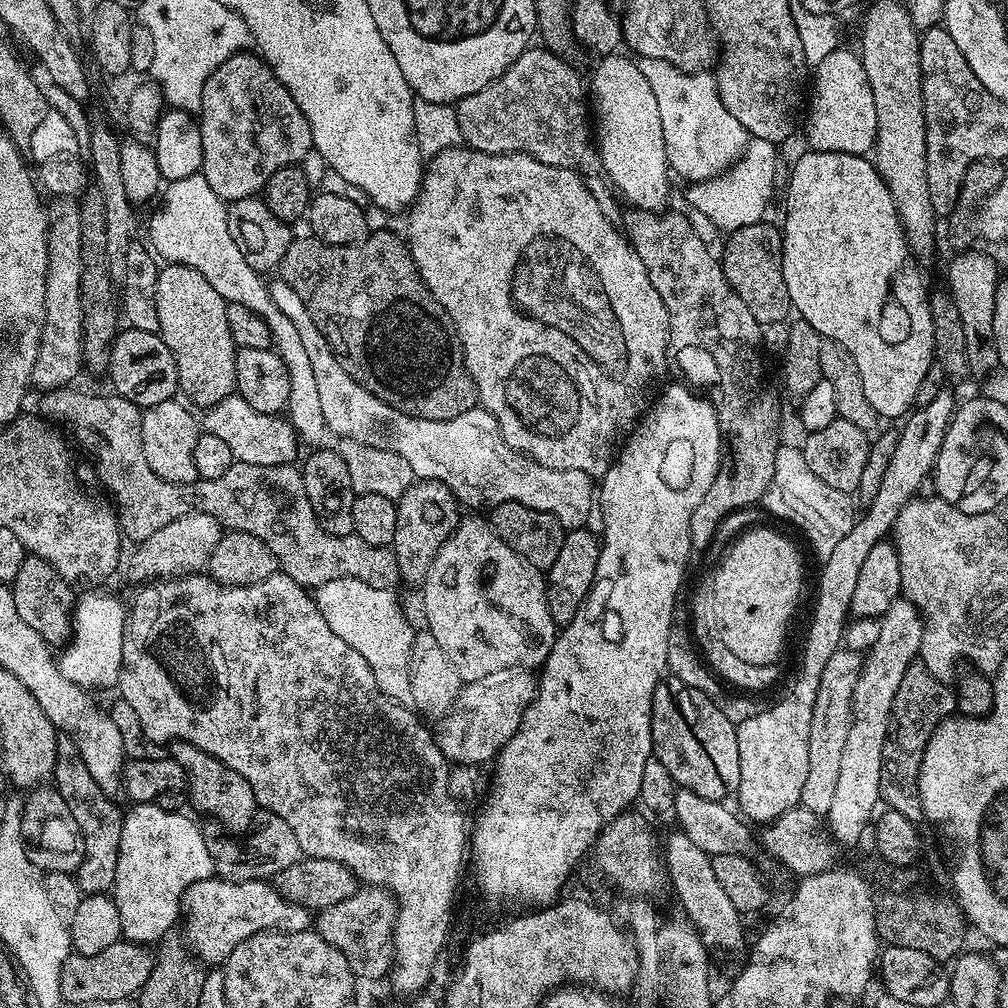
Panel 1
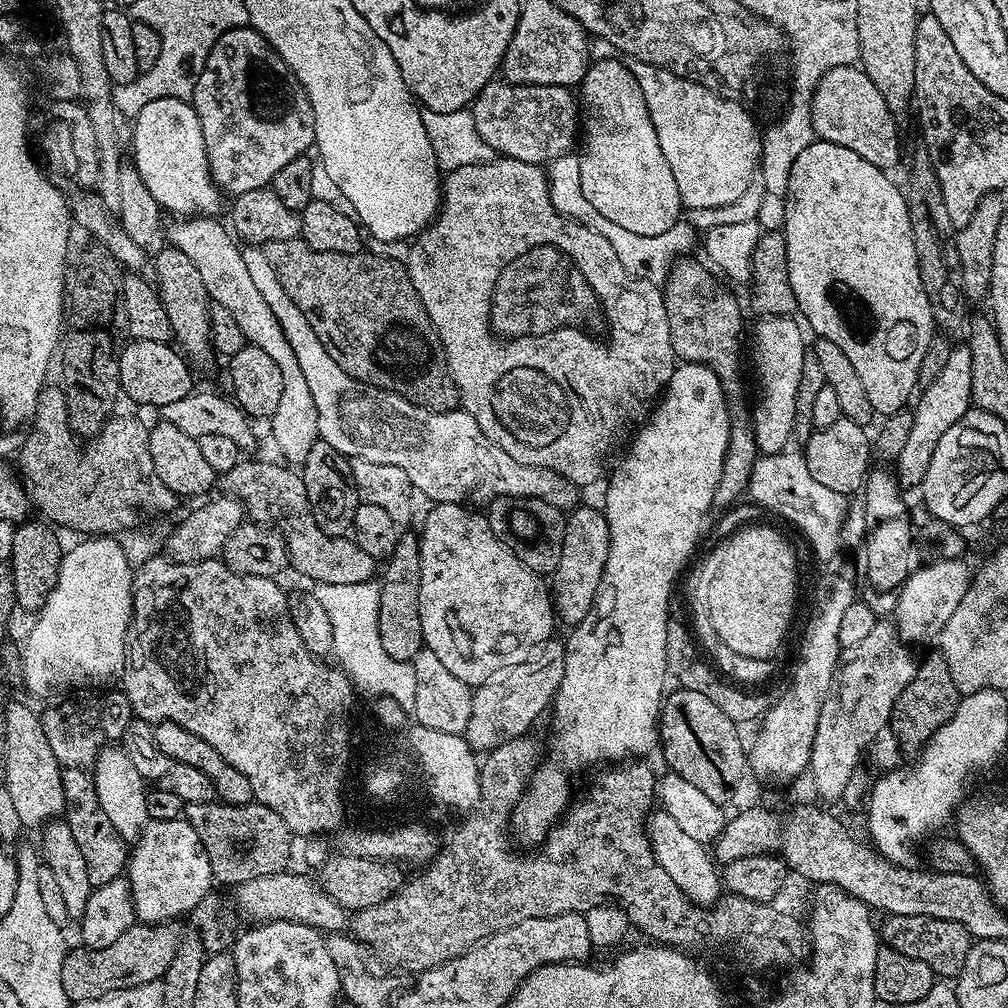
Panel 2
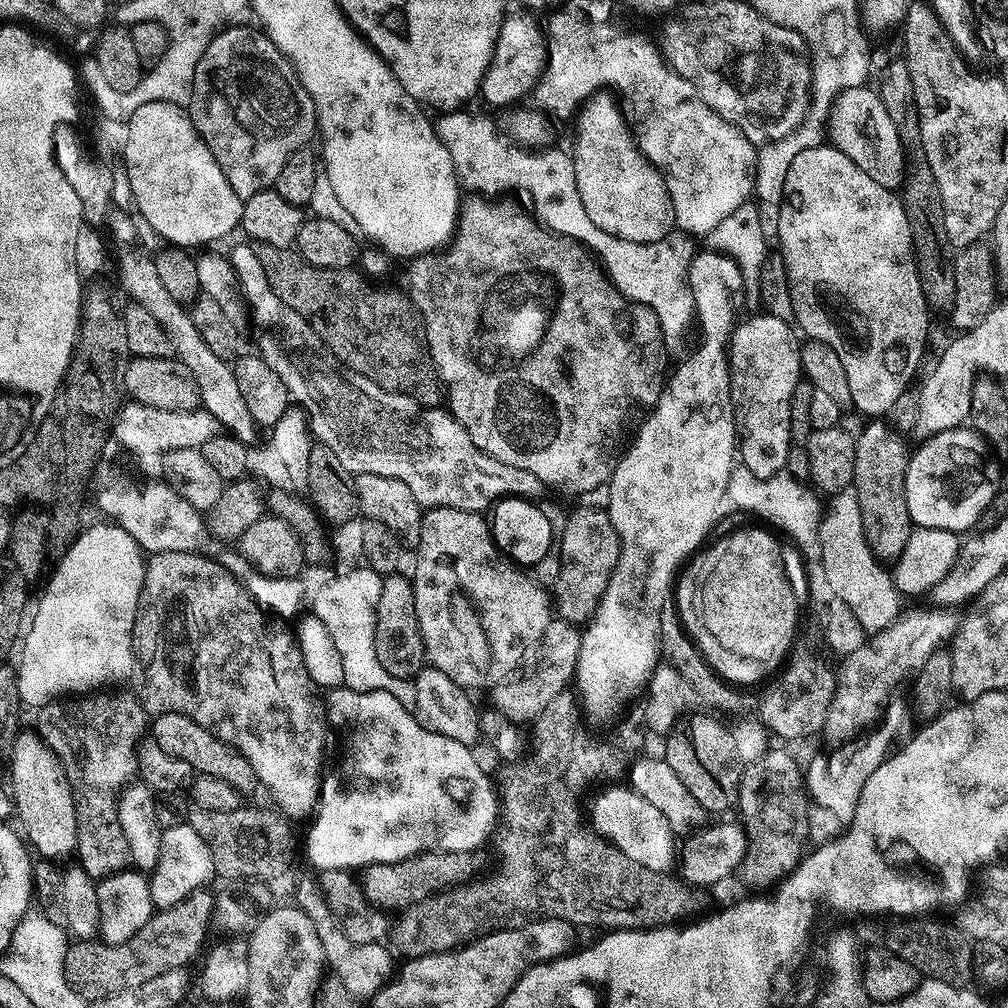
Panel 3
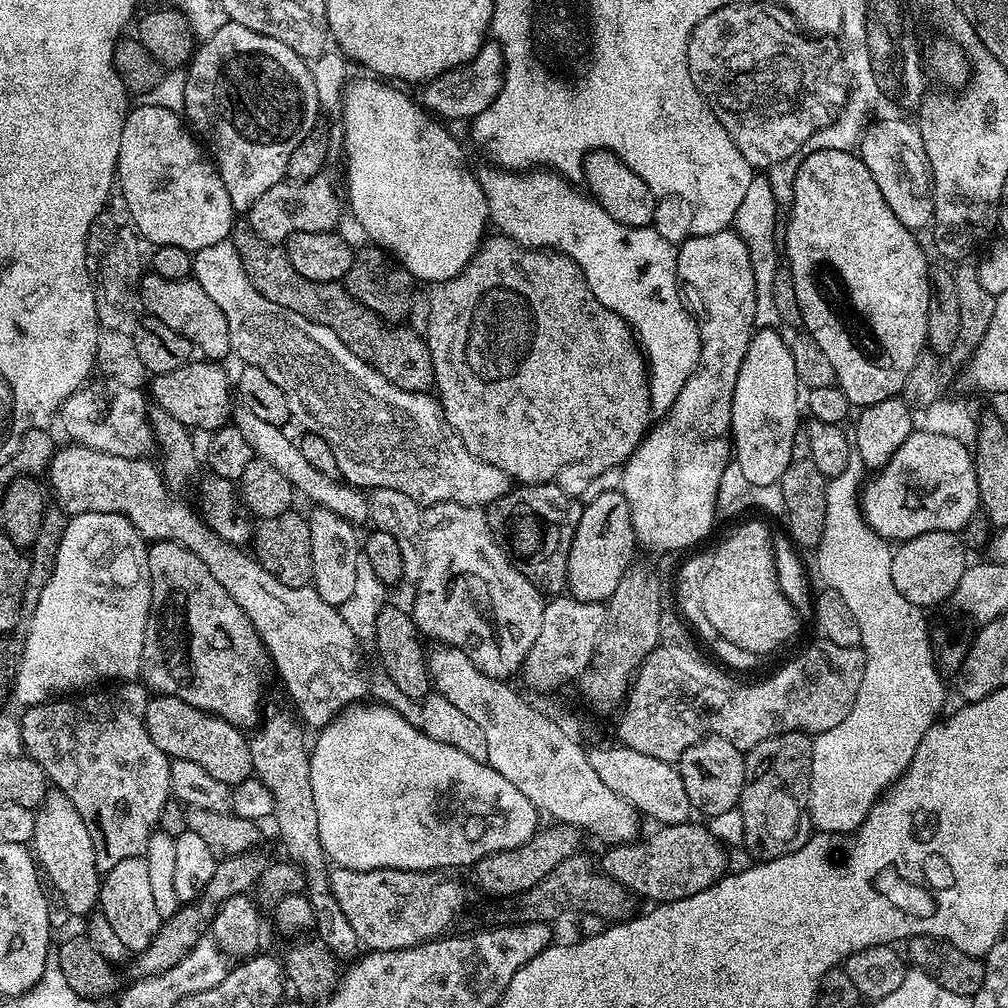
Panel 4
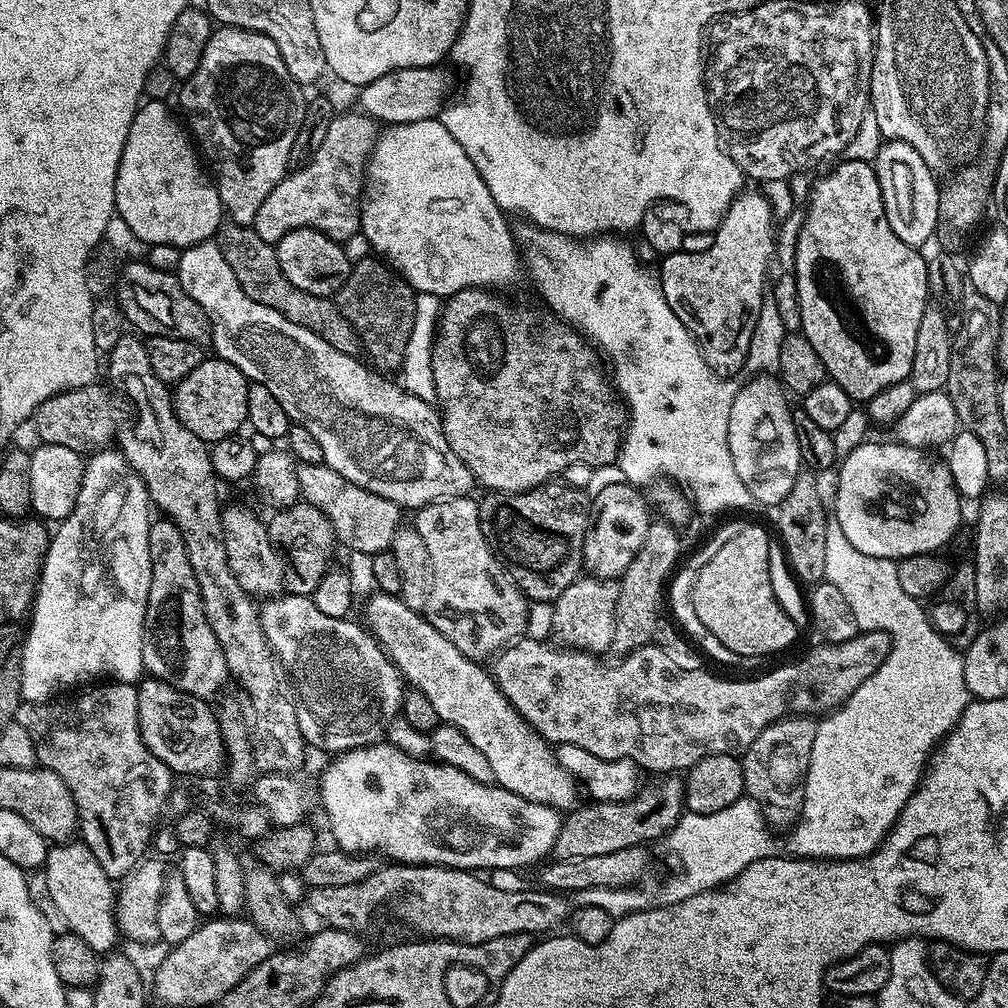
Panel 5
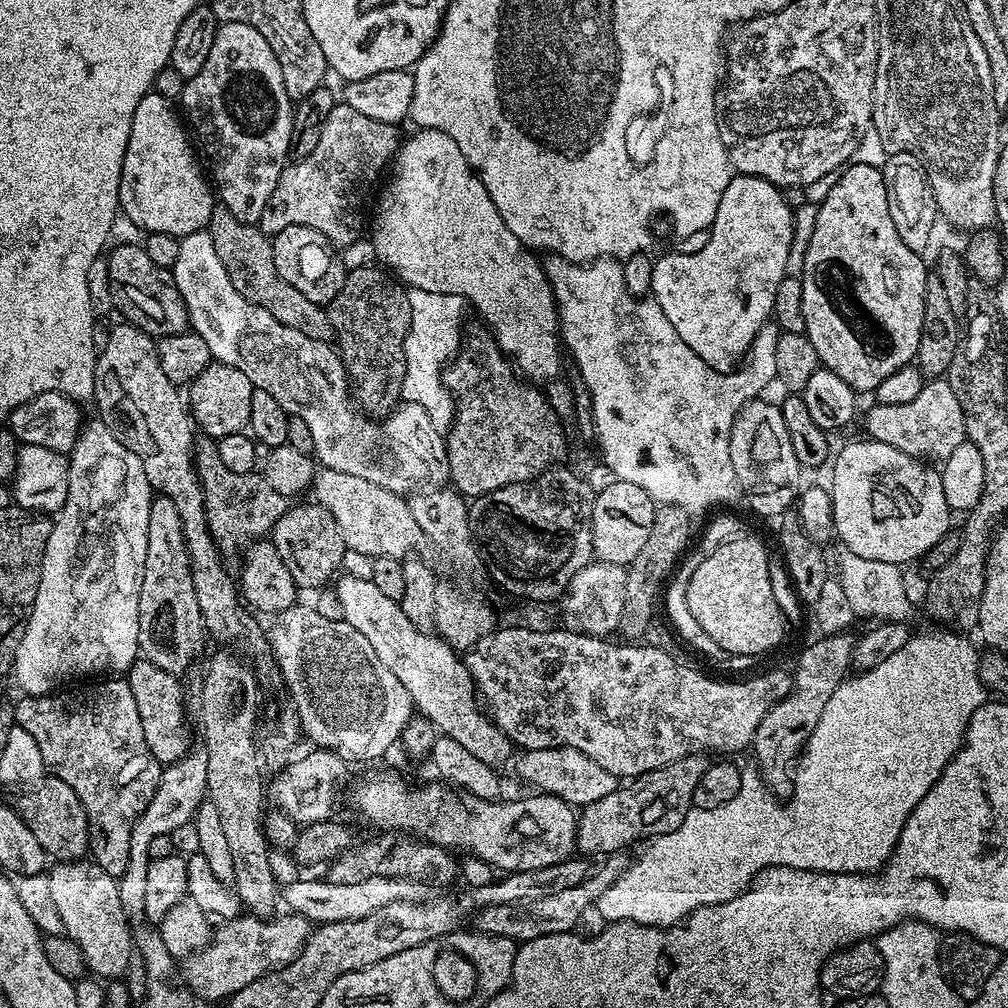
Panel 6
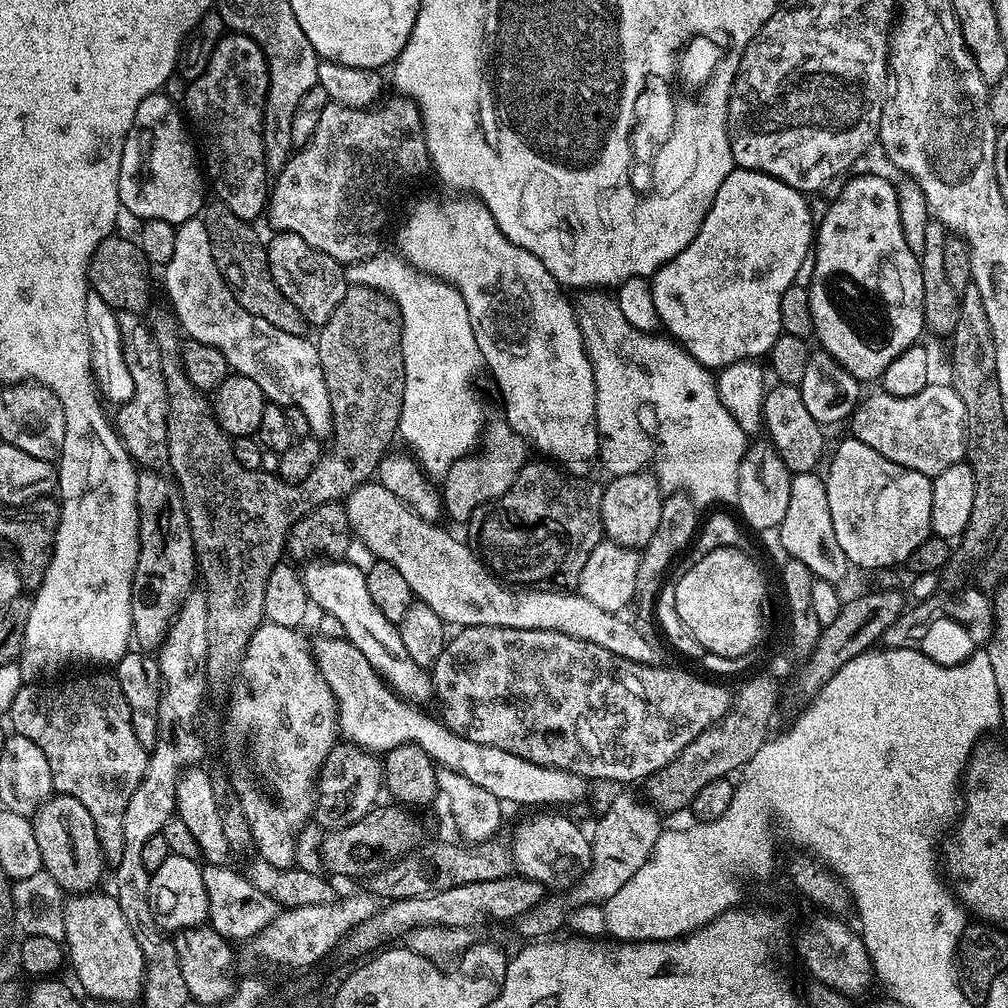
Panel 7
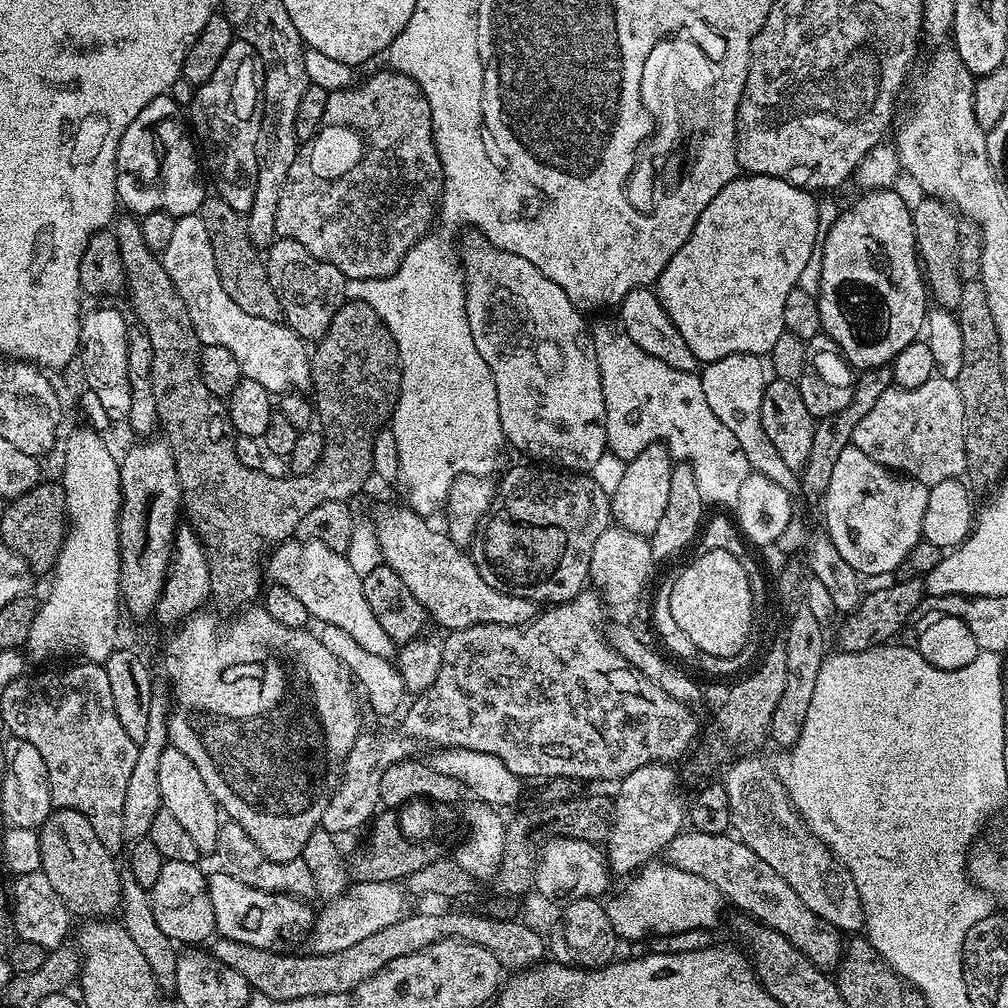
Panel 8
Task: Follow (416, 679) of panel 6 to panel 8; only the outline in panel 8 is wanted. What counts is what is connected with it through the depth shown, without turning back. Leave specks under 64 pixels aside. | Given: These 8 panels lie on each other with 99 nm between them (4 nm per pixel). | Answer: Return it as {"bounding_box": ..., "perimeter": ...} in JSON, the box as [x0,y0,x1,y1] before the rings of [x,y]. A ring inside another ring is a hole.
{"bounding_box":[266,538,398,658],"perimeter":[[[300,538],[285,540],[283,544],[275,545],[271,552],[268,564],[266,560],[267,579],[269,576],[273,585],[290,590],[290,594],[306,606],[313,621],[342,627],[363,650],[372,654],[389,658],[397,655],[398,645],[382,626],[378,626],[378,618],[374,618],[374,610],[370,610],[370,602],[366,602],[364,581],[354,566],[350,566],[345,553],[330,550],[317,540]]]}

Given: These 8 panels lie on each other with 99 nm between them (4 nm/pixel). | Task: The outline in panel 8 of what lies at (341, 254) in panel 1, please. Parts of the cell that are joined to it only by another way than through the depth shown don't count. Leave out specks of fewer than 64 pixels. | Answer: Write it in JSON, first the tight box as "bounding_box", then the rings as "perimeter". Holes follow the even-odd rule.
{"bounding_box":[198,194,284,321],"perimeter":[[[215,194],[202,202],[198,215],[202,222],[206,222],[206,234],[210,234],[210,246],[214,250],[218,278],[222,278],[222,290],[226,290],[236,305],[246,310],[246,314],[254,314],[254,318],[283,321],[284,308],[274,286],[270,286],[267,263],[248,236],[247,219],[236,212],[234,206],[226,206],[224,199]]]}

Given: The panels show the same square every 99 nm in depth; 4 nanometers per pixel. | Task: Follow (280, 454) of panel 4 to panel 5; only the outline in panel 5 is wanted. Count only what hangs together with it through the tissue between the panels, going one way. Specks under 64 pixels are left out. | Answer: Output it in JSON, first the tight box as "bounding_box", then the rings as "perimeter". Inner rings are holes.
{"bounding_box":[298,464,402,552],"perimeter":[[[305,464],[298,467],[298,482],[303,503],[318,506],[332,524],[335,539],[340,540],[352,552],[382,552],[392,547],[392,539],[401,527],[402,509],[393,500],[382,498],[362,486],[354,486],[338,470],[327,464]]]}

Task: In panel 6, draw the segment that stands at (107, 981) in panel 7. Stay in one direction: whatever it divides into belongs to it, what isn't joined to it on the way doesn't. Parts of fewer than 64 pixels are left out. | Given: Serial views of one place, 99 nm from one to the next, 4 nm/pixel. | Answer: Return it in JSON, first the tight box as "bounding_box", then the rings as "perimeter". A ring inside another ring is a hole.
{"bounding_box":[47,858,134,978],"perimeter":[[[88,858],[75,862],[56,862],[47,869],[51,897],[68,937],[82,950],[85,969],[93,977],[120,978],[134,960],[132,929],[124,913],[117,877],[106,874],[102,866]]]}

